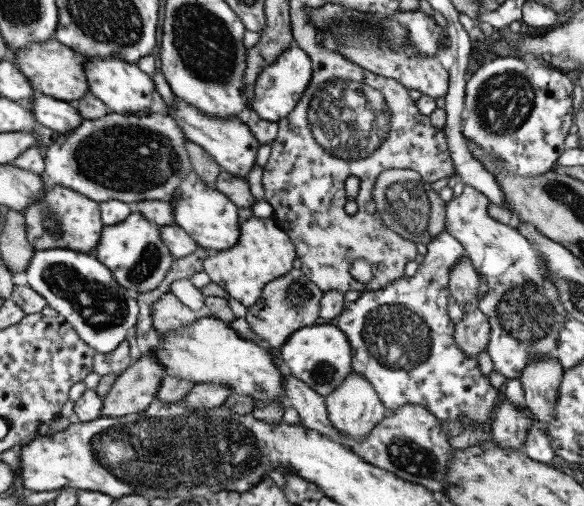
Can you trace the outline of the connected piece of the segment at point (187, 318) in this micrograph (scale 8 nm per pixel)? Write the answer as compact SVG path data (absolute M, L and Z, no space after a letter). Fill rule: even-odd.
M165 293L161 295L151 307L152 328L159 336L175 334L182 327L195 322L193 311L182 304L175 295Z

